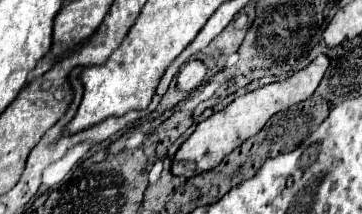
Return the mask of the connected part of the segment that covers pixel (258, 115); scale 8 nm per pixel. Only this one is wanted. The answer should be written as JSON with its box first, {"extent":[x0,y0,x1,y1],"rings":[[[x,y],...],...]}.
{"extent":[172,55,330,179],"rings":[[[320,55],[306,69],[294,73],[292,77],[288,77],[288,79],[284,79],[280,83],[264,85],[264,87],[260,87],[256,91],[250,91],[246,95],[240,95],[226,109],[222,109],[222,111],[210,115],[208,119],[204,119],[202,123],[198,123],[196,131],[178,149],[178,153],[176,153],[174,161],[172,161],[172,173],[190,179],[190,177],[194,177],[194,175],[198,175],[202,171],[218,167],[218,163],[228,153],[238,149],[248,137],[256,135],[272,115],[276,115],[282,109],[288,109],[290,105],[296,105],[296,103],[306,101],[308,97],[312,97],[312,93],[316,91],[316,87],[320,85],[320,81],[322,81],[322,77],[324,77],[324,73],[328,69],[328,63],[330,63],[328,57]]]}

